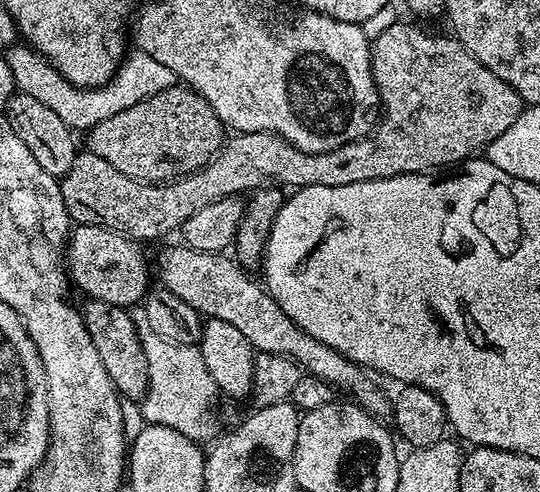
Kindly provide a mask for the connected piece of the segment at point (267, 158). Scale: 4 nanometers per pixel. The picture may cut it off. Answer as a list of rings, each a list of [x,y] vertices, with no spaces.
[[[392,24],[381,30],[371,41],[372,73],[380,95],[382,115],[374,131],[360,140],[350,142],[338,150],[322,154],[300,152],[290,142],[272,132],[241,132],[233,135],[220,151],[197,172],[185,174],[171,182],[146,184],[142,180],[126,178],[122,170],[114,170],[110,162],[98,158],[98,154],[87,150],[77,151],[74,166],[62,178],[64,205],[69,217],[76,224],[93,224],[122,232],[137,242],[160,240],[172,231],[183,229],[190,214],[198,214],[202,206],[218,202],[227,196],[239,197],[240,192],[251,193],[265,185],[283,186],[288,190],[306,186],[350,186],[350,182],[385,180],[395,176],[409,176],[415,172],[432,174],[435,168],[448,168],[451,164],[463,165],[477,154],[483,153],[489,144],[510,130],[514,122],[524,113],[524,100],[494,70],[486,70],[474,54],[462,47],[455,35],[427,36],[412,24]]]

